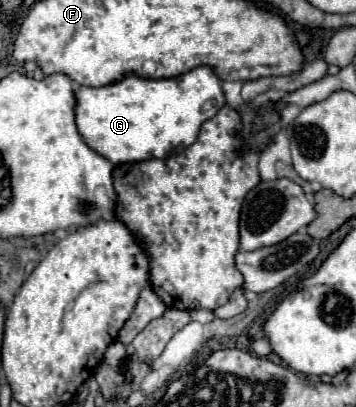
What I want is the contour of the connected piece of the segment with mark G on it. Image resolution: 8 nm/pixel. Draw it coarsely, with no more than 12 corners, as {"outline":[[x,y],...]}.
{"outline":[[200,65],[76,91],[76,125],[114,165],[192,145],[224,105]]}

